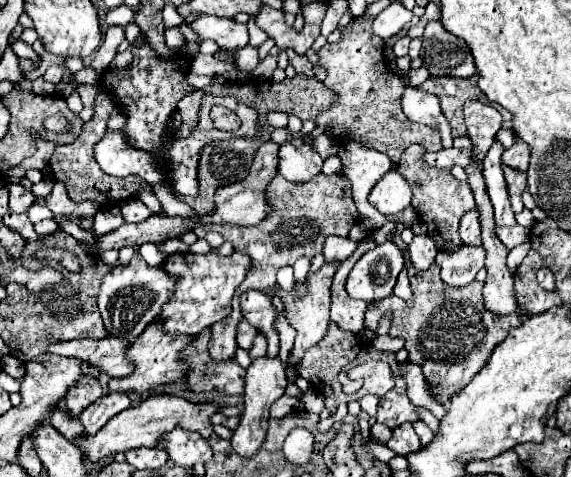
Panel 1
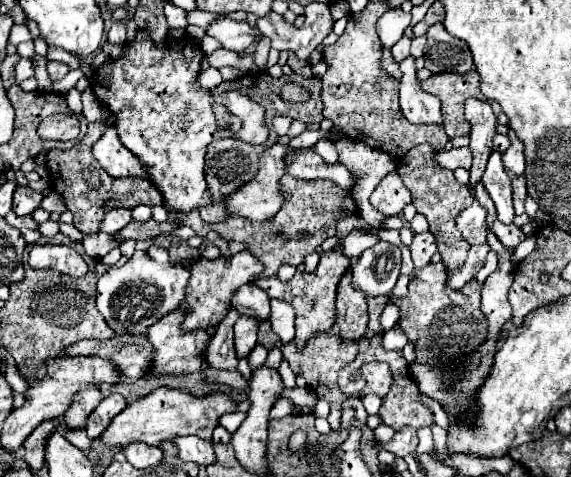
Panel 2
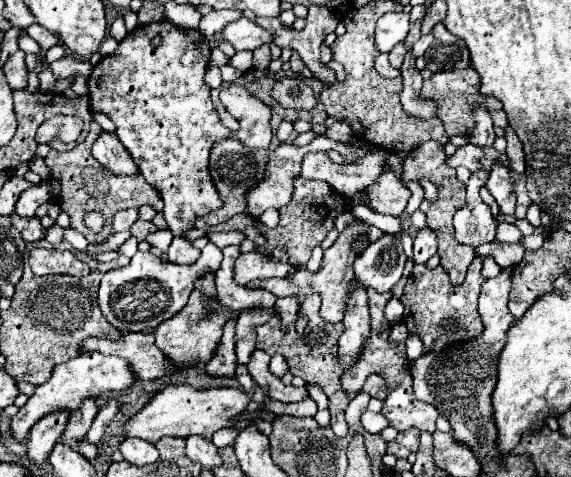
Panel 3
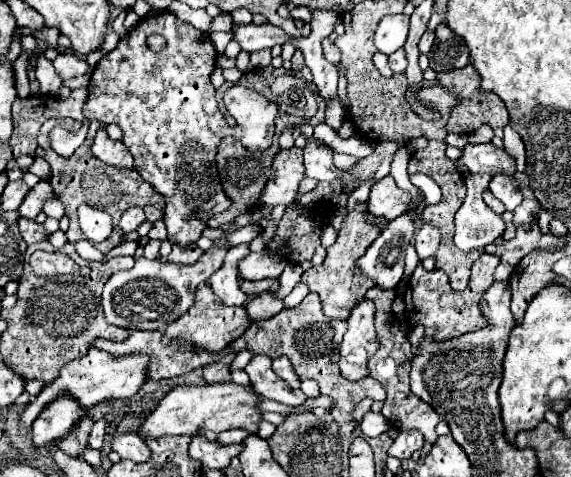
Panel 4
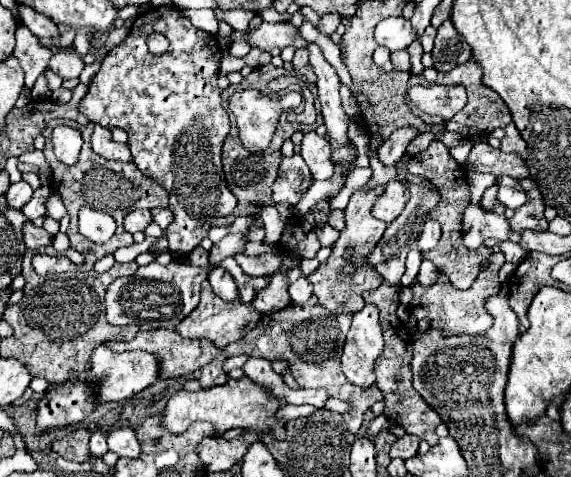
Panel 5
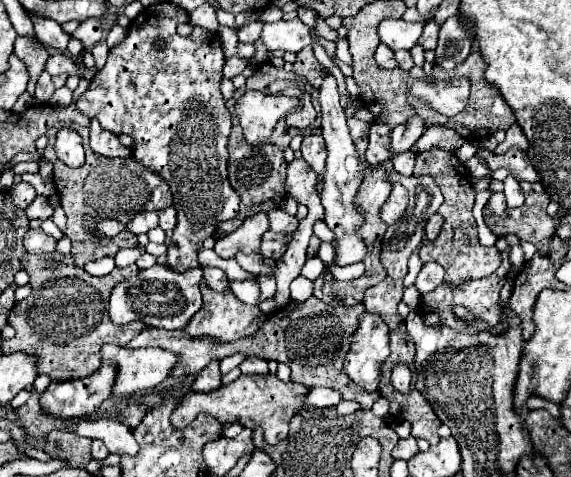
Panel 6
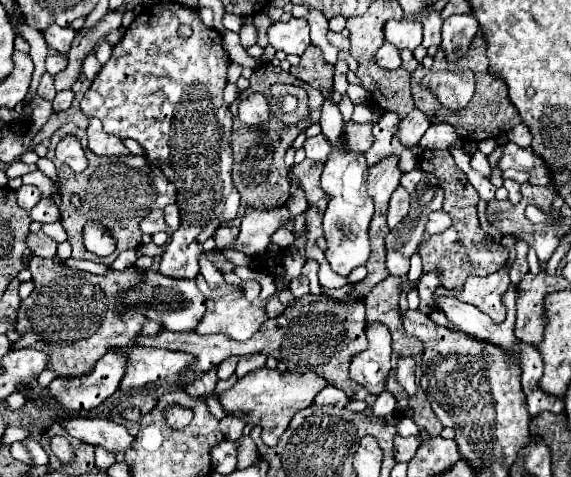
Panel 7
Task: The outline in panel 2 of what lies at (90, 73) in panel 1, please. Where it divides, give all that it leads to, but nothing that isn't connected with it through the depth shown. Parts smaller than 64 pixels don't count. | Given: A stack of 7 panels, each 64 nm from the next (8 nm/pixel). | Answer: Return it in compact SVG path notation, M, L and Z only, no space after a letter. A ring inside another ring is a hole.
M81 69L71 70L62 80L54 81L53 90L54 92L64 94L71 88L74 88L78 80L84 76Z

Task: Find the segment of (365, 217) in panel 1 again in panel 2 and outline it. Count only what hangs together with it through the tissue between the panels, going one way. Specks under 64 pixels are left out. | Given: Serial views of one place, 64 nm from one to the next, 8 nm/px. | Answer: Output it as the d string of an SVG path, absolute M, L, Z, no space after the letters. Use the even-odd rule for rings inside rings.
M342 138L336 141L338 162L348 166L352 174L356 174L356 186L352 186L350 194L358 206L360 216L372 226L382 228L386 222L386 216L382 216L378 210L374 210L368 202L370 192L374 186L392 170L396 170L396 162L390 154L380 152L378 148L372 148L352 138Z

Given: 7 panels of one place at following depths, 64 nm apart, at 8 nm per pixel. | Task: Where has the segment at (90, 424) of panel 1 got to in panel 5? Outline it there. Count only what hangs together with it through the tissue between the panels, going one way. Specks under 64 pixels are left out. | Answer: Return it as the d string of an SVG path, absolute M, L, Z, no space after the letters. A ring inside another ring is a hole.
M102 428L92 430L92 438L90 438L90 452L92 452L94 456L104 456L106 450L108 450L108 446L106 446L106 436L104 436Z

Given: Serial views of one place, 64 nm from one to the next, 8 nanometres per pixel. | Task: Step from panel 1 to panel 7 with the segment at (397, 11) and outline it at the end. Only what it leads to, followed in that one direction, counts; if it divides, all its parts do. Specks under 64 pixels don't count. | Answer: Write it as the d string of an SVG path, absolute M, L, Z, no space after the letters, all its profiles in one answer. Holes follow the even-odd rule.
M388 20L384 24L384 38L386 38L386 42L394 44L398 50L402 50L402 48L414 50L422 42L422 26L420 26L420 22Z

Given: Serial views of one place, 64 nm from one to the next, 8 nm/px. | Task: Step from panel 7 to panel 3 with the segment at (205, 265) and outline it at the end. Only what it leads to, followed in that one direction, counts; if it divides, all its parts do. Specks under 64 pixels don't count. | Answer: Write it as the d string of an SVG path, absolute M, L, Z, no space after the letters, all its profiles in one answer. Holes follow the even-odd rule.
M226 246L224 250L224 260L222 266L216 274L216 290L218 290L218 300L222 302L222 306L230 308L230 310L254 310L256 306L260 308L272 308L276 302L276 296L266 292L266 290L258 290L258 288L246 288L246 286L238 286L232 280L232 264L238 258L240 250L236 246Z

